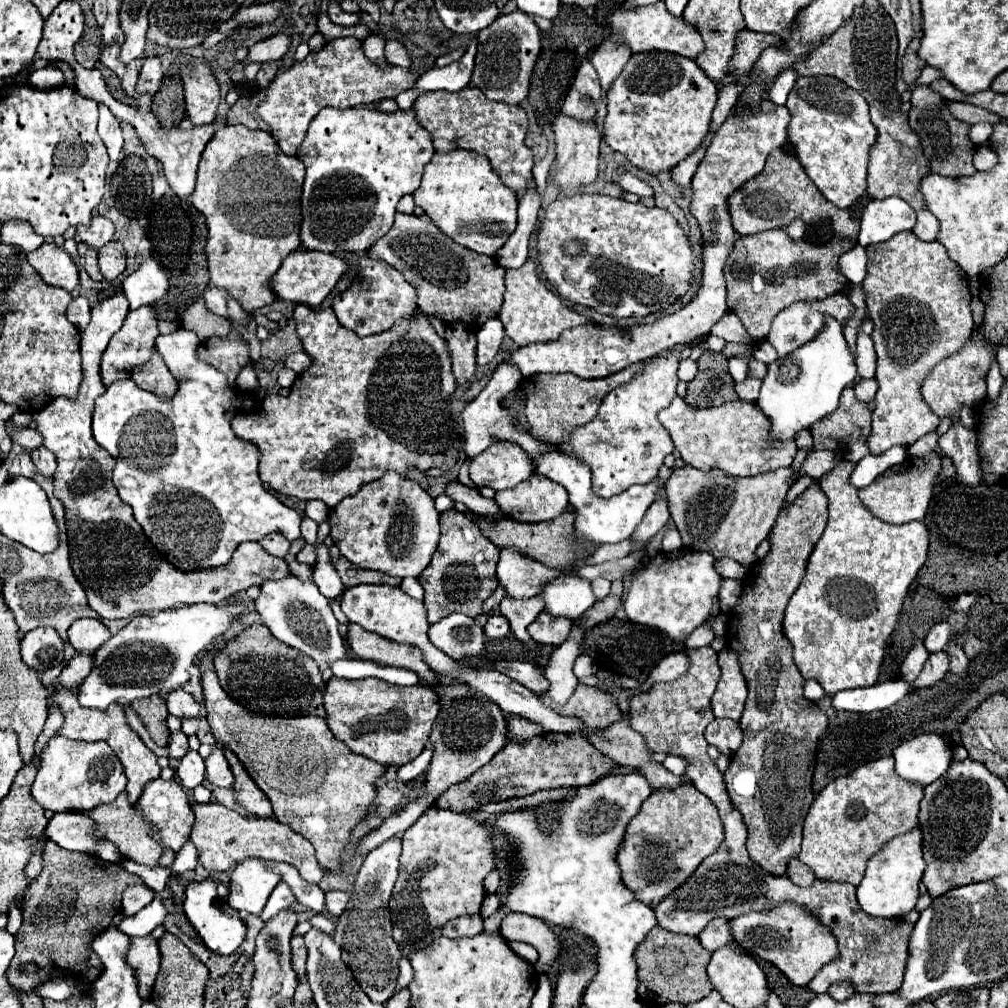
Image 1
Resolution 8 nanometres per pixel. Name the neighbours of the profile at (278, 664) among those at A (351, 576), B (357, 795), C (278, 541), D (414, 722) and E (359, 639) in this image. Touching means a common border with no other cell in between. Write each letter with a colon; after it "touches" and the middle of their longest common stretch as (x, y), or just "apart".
A: apart
B: touches (259, 713)
C: apart
D: touches (323, 701)
E: apart

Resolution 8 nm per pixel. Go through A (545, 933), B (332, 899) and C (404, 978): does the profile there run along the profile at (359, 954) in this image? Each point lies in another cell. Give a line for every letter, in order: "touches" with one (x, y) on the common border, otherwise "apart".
A: apart
B: touches (346, 904)
C: touches (397, 973)

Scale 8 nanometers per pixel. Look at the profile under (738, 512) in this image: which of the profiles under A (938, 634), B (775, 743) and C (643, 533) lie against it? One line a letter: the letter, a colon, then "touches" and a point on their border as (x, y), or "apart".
A: apart
B: touches (774, 521)
C: touches (667, 507)

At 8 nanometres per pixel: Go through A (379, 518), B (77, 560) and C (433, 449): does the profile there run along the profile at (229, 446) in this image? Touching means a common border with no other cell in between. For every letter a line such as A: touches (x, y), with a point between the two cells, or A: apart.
A: apart
B: touches (132, 510)
C: touches (253, 444)

